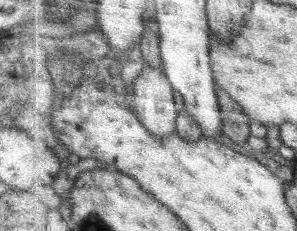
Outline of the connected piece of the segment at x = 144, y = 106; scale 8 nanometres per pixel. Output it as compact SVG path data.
M143 67L133 87L138 116L151 133L166 138L177 132L180 110L175 103L176 87L167 73L155 67Z

